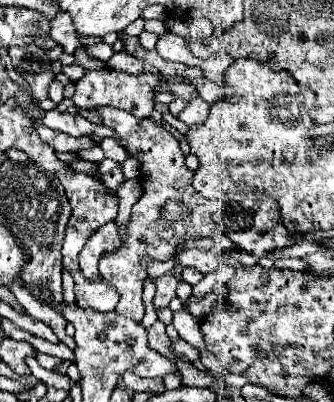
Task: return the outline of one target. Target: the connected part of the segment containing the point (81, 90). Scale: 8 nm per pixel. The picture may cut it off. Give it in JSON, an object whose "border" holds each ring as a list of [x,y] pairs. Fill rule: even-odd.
{"border":[[[106,67],[100,71],[86,71],[86,75],[80,81],[76,81],[76,93],[72,101],[76,103],[76,107],[82,107],[82,109],[98,109],[98,107],[110,105],[110,107],[124,109],[138,119],[144,119],[144,117],[150,117],[154,109],[154,91],[152,91],[154,85],[156,85],[154,75],[130,75],[124,71],[118,73]]]}

